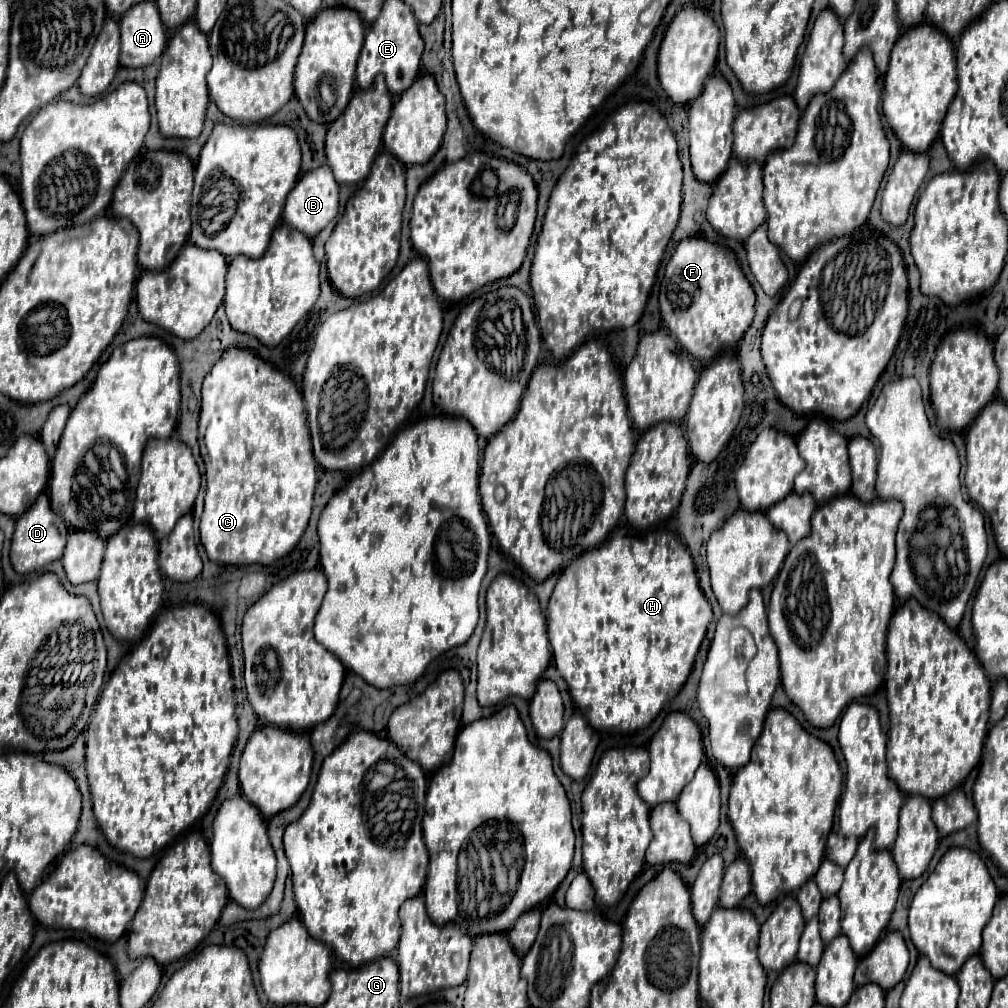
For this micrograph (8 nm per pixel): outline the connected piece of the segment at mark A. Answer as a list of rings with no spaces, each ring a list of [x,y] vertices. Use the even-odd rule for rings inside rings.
[[[144,1],[144,5],[136,5],[136,9],[130,9],[120,21],[120,37],[120,67],[138,69],[152,65],[164,53],[166,47],[166,29],[164,25],[160,25],[160,13],[156,13],[156,3]]]

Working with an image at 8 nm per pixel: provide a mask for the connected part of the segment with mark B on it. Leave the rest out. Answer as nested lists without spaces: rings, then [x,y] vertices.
[[[322,165],[302,175],[302,179],[288,195],[282,217],[290,227],[298,229],[300,233],[312,239],[316,233],[320,233],[320,229],[324,229],[336,217],[336,213],[338,213],[338,183],[332,177],[332,169],[328,169],[328,165]]]

